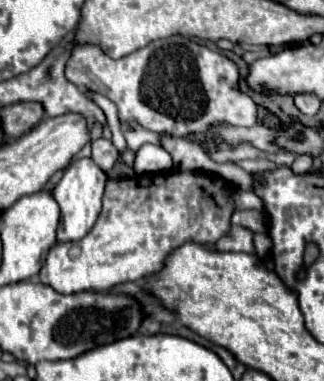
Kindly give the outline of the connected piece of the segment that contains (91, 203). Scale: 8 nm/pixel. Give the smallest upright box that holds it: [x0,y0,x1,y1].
[52,158,106,242]

